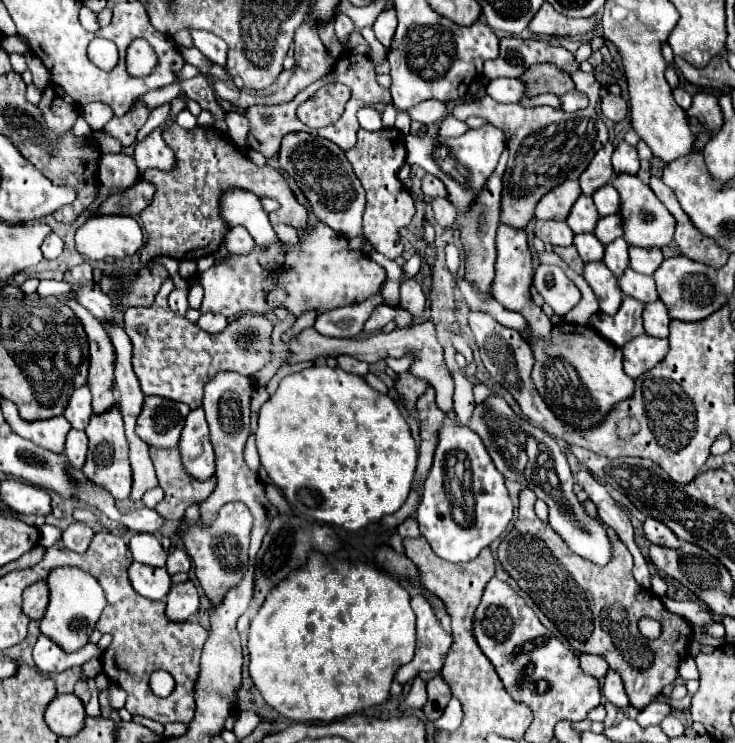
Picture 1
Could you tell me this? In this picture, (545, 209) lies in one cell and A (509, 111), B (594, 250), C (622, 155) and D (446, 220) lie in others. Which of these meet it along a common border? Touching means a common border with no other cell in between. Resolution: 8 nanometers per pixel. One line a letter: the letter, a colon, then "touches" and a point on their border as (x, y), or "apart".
A: touches (550, 190)
B: apart
C: apart
D: apart

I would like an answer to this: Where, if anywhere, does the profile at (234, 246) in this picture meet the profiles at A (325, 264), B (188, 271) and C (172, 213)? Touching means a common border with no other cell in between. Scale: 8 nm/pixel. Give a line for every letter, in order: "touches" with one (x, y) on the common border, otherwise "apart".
A: touches (243, 255)
B: apart
C: touches (224, 236)

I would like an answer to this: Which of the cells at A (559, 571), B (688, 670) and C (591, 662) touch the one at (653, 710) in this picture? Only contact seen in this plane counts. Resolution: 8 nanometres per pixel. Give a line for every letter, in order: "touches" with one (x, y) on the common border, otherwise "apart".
A: touches (648, 704)
B: apart
C: apart

